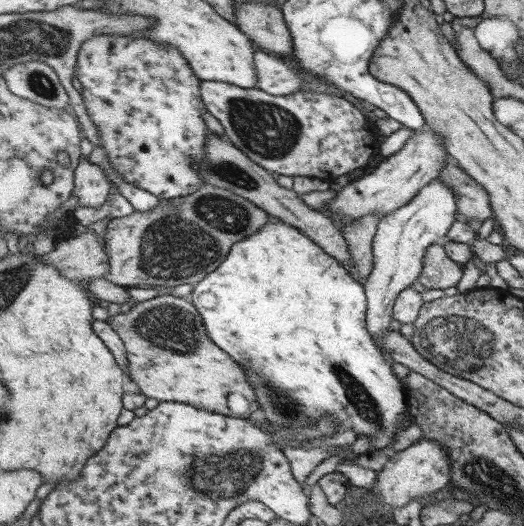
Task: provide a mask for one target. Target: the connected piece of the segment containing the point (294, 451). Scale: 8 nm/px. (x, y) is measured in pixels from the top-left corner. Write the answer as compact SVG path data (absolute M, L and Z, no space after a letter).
M281 445L281 450L285 456L287 456L287 460L289 460L289 464L291 464L291 472L293 472L293 478L301 484L301 487L309 496L312 493L312 487L309 487L307 484L307 478L311 476L311 472L325 460L325 458L329 458L331 456L331 452L338 447L347 447L349 445L343 446L334 446L334 447L317 447L316 449L304 449L303 447L295 448L292 446Z

